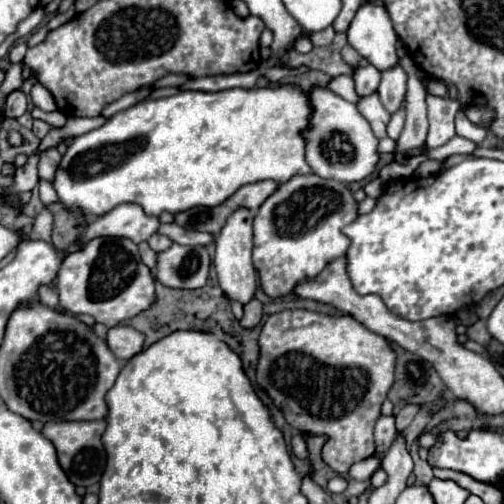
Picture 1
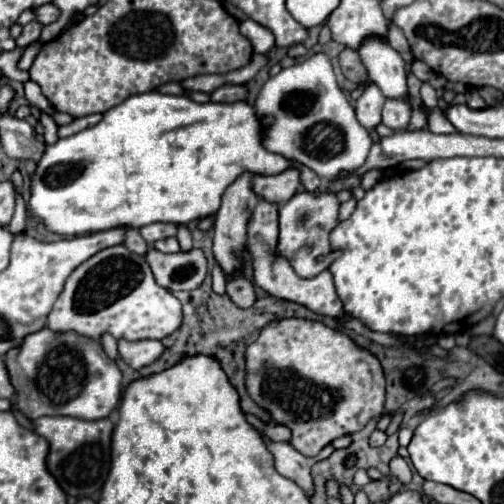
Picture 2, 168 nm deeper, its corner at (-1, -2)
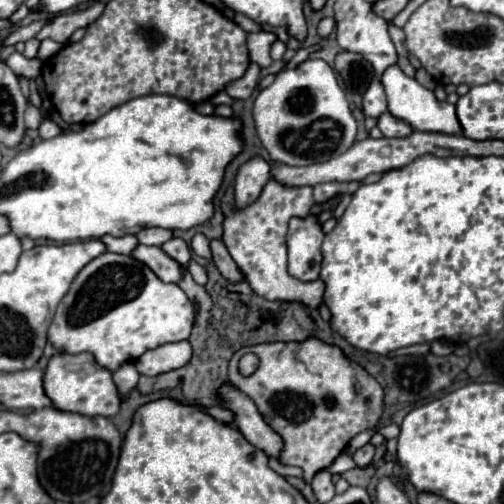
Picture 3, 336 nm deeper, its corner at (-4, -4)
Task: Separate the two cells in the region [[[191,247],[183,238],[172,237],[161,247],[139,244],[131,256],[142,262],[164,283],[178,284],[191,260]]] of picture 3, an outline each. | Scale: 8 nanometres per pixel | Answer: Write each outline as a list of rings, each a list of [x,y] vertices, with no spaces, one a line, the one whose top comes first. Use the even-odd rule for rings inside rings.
[[[172,237],[172,239],[164,242],[161,246],[164,253],[168,254],[170,258],[173,258],[181,264],[183,268],[187,268],[189,261],[191,260],[191,247],[189,247],[189,243],[185,242],[183,238]]]
[[[139,244],[131,256],[146,264],[164,283],[178,284],[184,278],[185,268],[164,253],[161,247]]]

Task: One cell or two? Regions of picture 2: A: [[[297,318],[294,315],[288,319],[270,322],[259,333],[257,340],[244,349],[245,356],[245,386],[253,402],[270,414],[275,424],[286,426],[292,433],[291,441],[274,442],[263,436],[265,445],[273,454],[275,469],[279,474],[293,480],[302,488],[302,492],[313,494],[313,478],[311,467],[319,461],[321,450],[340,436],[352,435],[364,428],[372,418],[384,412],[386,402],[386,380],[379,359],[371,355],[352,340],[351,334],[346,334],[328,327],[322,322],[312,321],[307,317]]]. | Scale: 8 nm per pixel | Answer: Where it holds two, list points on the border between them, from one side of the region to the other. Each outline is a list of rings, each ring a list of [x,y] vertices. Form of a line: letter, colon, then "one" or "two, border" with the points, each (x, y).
A: two, border (290, 442), (304, 455), (318, 457)

